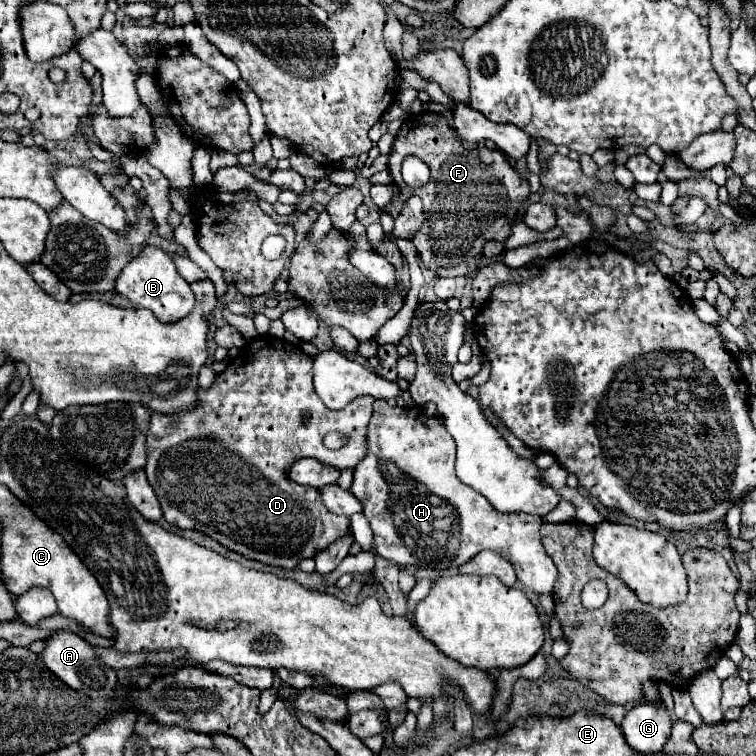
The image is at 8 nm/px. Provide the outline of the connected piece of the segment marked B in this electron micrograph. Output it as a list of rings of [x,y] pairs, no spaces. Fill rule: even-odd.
[[[145,246],[135,260],[131,260],[117,278],[115,290],[129,298],[135,308],[149,308],[161,322],[175,322],[189,314],[195,306],[189,282],[183,280],[175,268],[175,262],[167,252],[157,246]]]

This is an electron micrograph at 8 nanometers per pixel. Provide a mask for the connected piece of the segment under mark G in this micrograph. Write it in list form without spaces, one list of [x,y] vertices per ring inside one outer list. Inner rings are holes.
[[[661,696],[655,702],[633,706],[621,722],[627,744],[641,754],[661,752],[671,734],[671,718]]]

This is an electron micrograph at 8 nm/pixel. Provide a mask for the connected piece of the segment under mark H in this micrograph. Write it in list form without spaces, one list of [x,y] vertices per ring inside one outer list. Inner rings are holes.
[[[375,400],[373,416],[367,426],[367,452],[353,470],[351,494],[363,504],[363,514],[373,530],[373,548],[377,556],[409,566],[453,570],[483,550],[493,550],[509,560],[517,578],[535,594],[551,594],[557,578],[557,566],[545,554],[539,528],[543,520],[535,514],[503,514],[495,510],[479,492],[471,490],[455,476],[455,442],[437,416],[425,416],[417,406],[389,406]]]

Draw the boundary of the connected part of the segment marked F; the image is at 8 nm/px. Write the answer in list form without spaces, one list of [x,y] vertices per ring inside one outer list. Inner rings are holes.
[[[413,114],[403,122],[401,132],[395,138],[393,150],[389,154],[389,172],[393,176],[395,186],[399,188],[401,200],[407,200],[409,196],[419,196],[423,200],[423,212],[427,216],[427,220],[423,222],[423,226],[419,228],[419,232],[415,232],[413,236],[413,244],[417,248],[417,254],[421,258],[421,262],[425,264],[427,270],[433,270],[437,276],[469,276],[473,274],[483,258],[483,244],[487,240],[501,240],[505,242],[511,234],[511,224],[517,218],[517,212],[521,208],[523,202],[527,202],[529,198],[529,182],[525,178],[521,178],[509,164],[509,160],[497,152],[497,150],[489,150],[489,148],[475,148],[475,150],[465,150],[461,146],[461,142],[455,138],[453,130],[449,128],[447,120],[439,114]],[[407,156],[417,156],[421,158],[429,170],[431,170],[431,180],[423,186],[423,188],[409,188],[403,178],[401,178],[401,164]]]

